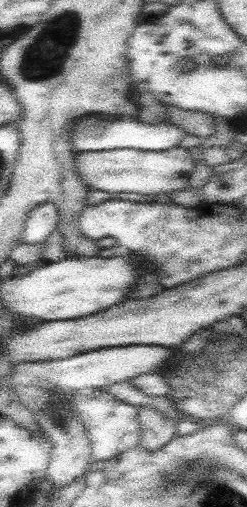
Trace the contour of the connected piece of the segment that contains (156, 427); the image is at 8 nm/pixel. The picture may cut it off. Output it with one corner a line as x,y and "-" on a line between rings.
149,405
138,408
139,425
142,433
140,441
147,449
156,452
177,435
177,422
169,419
162,411

